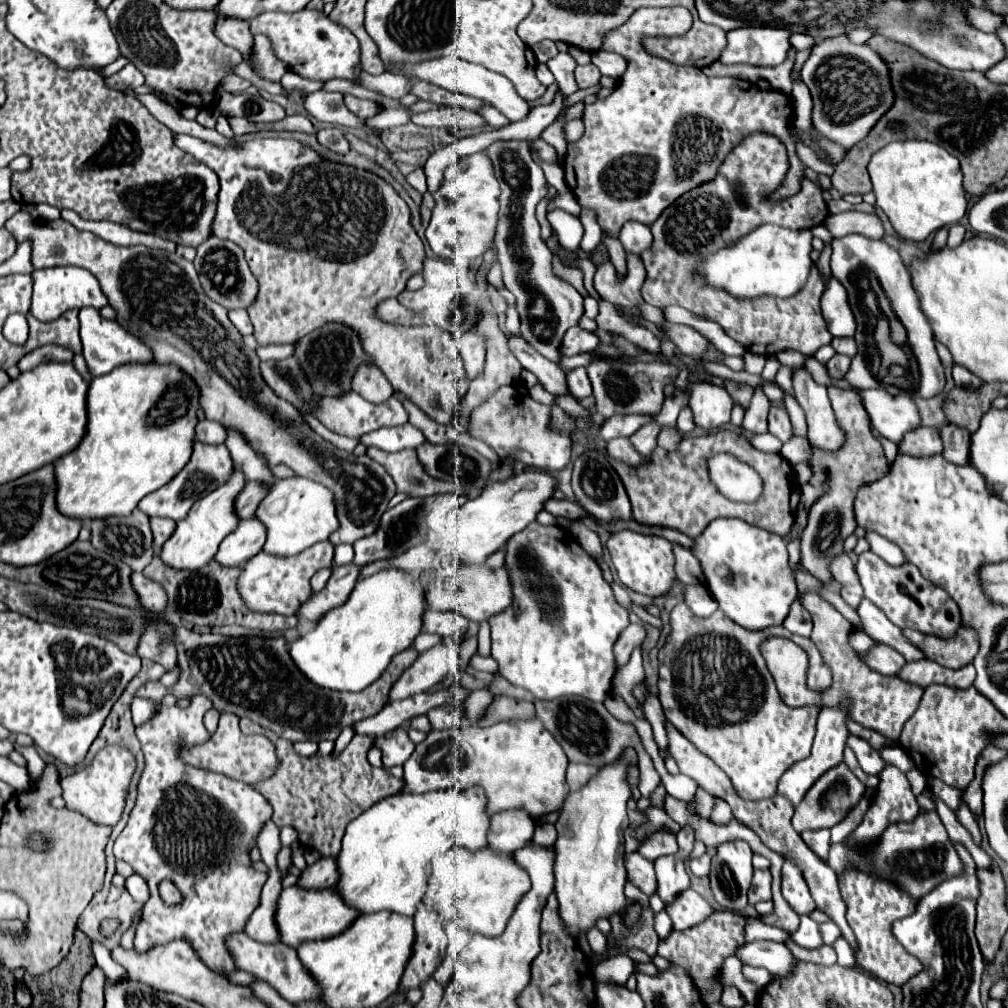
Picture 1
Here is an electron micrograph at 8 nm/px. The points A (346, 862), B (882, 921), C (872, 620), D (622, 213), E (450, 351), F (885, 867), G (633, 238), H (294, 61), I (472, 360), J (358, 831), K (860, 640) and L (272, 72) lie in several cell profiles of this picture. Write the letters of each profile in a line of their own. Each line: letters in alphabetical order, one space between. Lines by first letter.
A J
B
C
D
E
F
G
H
I
K
L

